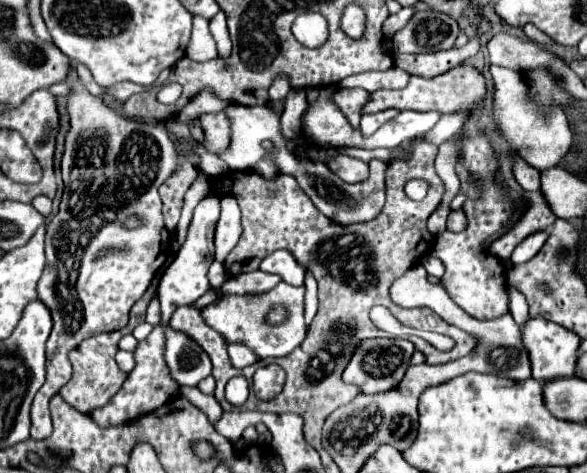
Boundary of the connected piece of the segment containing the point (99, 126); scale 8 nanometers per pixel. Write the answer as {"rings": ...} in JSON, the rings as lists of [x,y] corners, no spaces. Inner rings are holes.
{"rings":[[[71,61],[67,85],[71,87],[67,99],[71,129],[65,135],[65,153],[61,159],[65,191],[59,213],[47,227],[47,263],[39,279],[39,299],[51,309],[55,327],[47,341],[47,381],[31,405],[33,439],[45,439],[53,431],[49,401],[71,379],[67,353],[91,335],[123,329],[129,321],[131,307],[143,297],[151,279],[167,261],[169,233],[163,225],[157,189],[179,169],[177,151],[165,123],[143,123],[121,117],[105,99],[93,97],[83,89],[75,61]],[[131,213],[143,219],[141,227],[121,227]],[[103,247],[115,247],[119,253],[97,259]],[[61,309],[69,309],[69,321],[61,319]]]}

